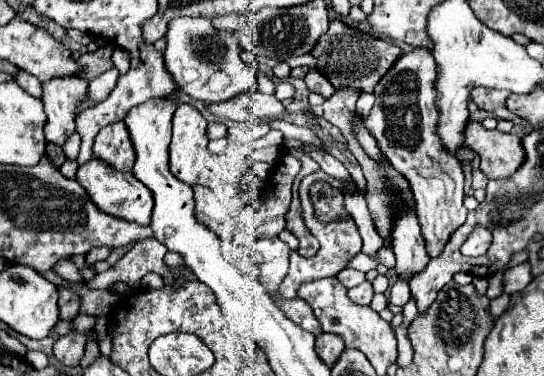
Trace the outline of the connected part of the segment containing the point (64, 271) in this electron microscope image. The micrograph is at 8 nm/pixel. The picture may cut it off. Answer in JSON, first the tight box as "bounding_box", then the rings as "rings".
{"bounding_box":[53,259,81,281],"rings":[[[63,259],[61,263],[57,263],[57,267],[53,267],[53,271],[55,271],[59,277],[63,277],[63,279],[81,281],[79,269],[77,269],[77,265],[73,263],[73,259]]]}

